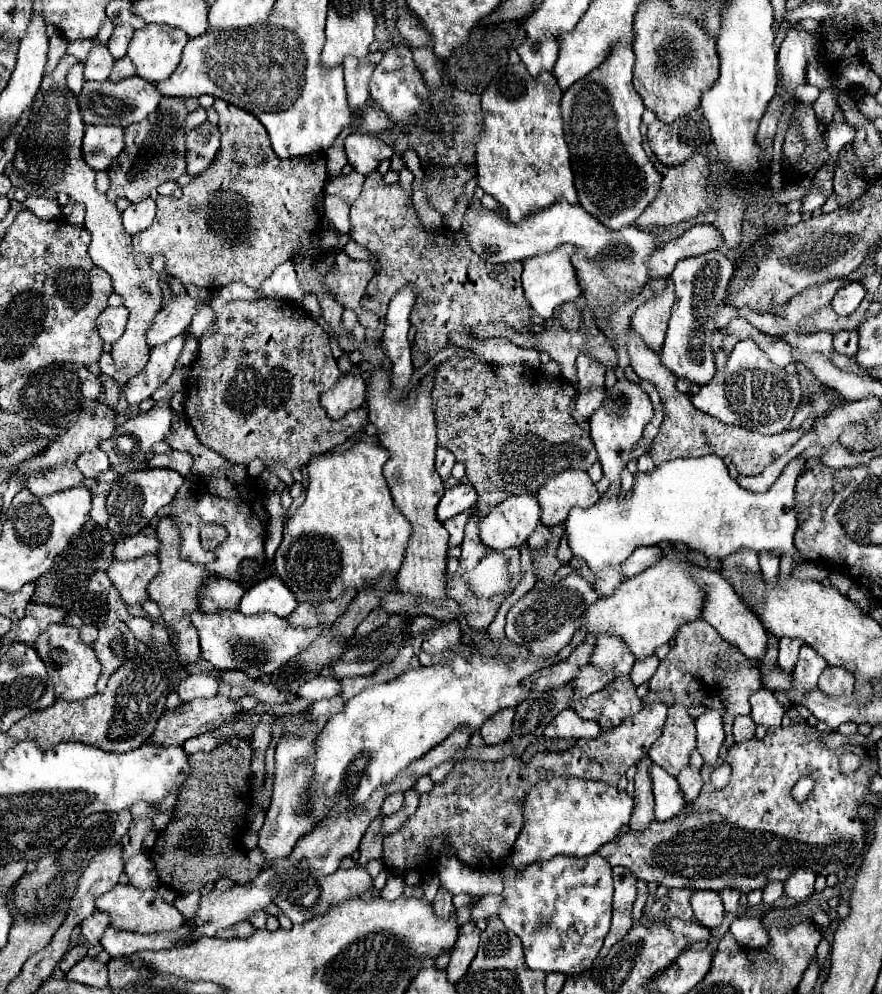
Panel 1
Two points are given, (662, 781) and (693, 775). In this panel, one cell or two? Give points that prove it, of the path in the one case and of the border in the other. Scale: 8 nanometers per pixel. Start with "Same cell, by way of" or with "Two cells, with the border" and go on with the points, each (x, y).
Two cells, with the border (676, 777), (676, 780), (678, 781), (680, 788), (682, 789), (683, 795), (686, 797), (686, 800), (689, 803)

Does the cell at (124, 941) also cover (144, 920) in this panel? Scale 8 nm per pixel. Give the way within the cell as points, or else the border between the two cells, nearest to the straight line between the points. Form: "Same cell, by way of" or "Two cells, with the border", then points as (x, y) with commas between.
Two cells, with the border (110, 926), (113, 926), (118, 930), (148, 935), (153, 933), (168, 933), (178, 931), (183, 925), (185, 925)

